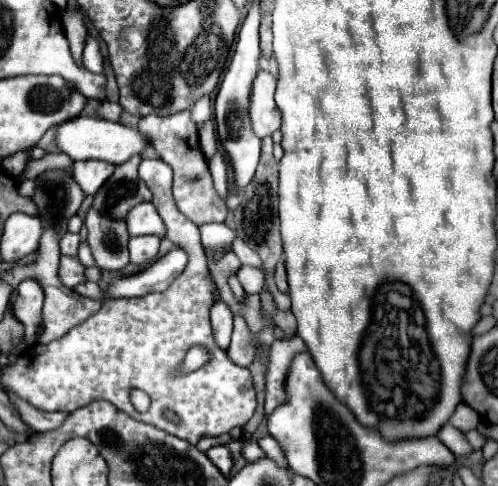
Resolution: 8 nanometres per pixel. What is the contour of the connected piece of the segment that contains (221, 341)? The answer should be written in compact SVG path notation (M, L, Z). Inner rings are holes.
M216 302L210 310L210 320L212 320L212 330L214 330L214 340L216 344L226 350L232 334L232 312L224 302Z

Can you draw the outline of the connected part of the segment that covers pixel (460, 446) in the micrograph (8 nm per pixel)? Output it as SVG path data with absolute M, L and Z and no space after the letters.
M444 424L436 436L438 436L456 456L464 456L464 454L470 454L470 452L472 452L472 448L470 448L470 444L466 442L464 434L462 434L458 428L454 428L452 424Z

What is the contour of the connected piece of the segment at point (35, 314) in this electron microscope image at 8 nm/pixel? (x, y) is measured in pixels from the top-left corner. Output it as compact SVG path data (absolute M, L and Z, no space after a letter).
M34 280L20 282L16 290L18 290L18 296L14 300L14 314L24 325L25 340L28 343L35 343L43 331L43 290Z

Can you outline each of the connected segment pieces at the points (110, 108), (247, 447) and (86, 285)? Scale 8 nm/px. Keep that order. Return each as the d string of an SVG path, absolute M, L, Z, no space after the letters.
M105 101L101 103L101 107L98 110L100 117L117 122L120 118L120 115L123 111L123 108L119 103Z
M244 440L244 444L242 444L242 456L244 456L246 460L258 460L260 456L264 456L264 452L262 452L254 442Z
M86 281L74 288L74 291L88 298L94 300L104 300L104 292L99 287L98 283L92 281Z

